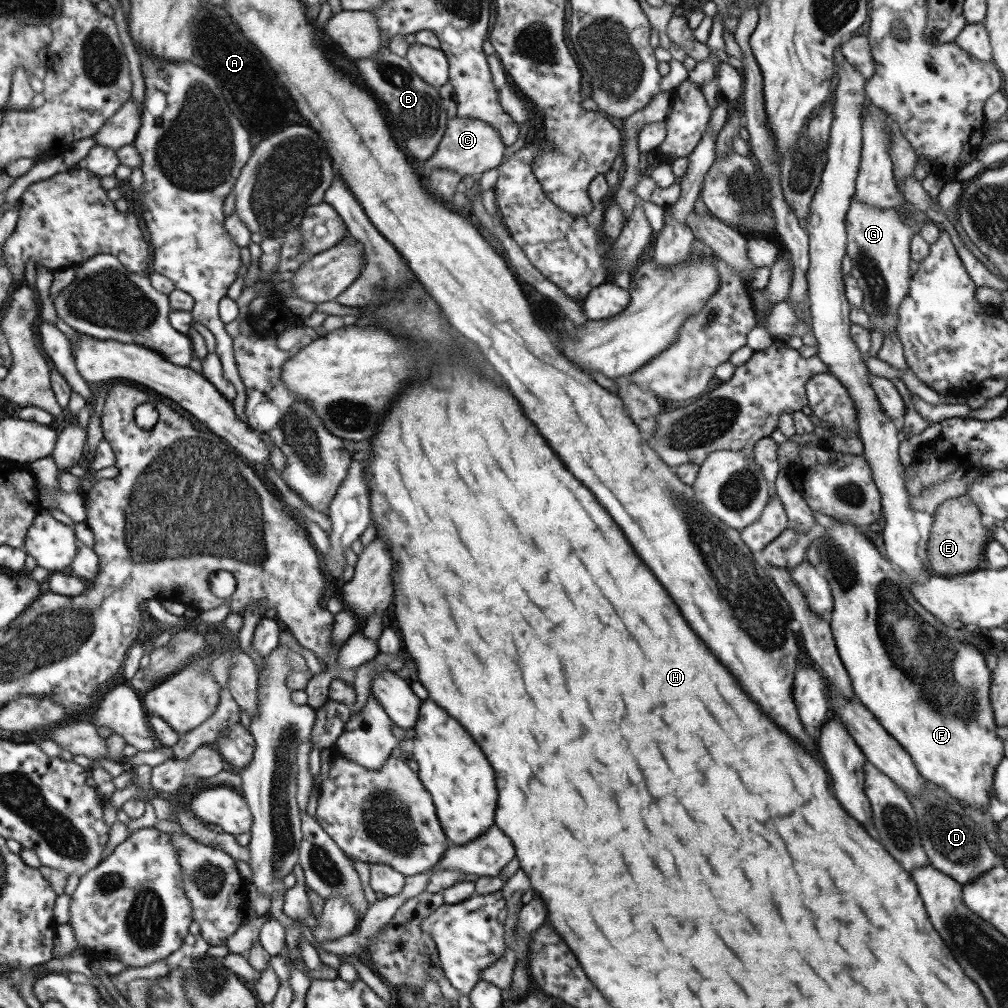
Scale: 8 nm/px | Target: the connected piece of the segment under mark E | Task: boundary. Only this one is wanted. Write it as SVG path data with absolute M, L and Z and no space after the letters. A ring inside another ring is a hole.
M967 495L949 498L941 502L933 514L926 541L928 566L939 574L973 572L984 566L984 549L991 538L991 530L981 525L981 513Z

